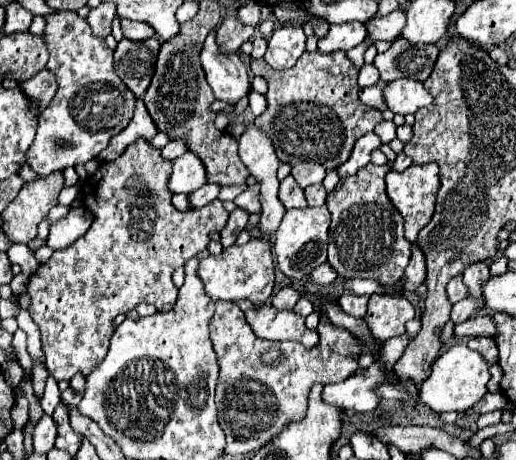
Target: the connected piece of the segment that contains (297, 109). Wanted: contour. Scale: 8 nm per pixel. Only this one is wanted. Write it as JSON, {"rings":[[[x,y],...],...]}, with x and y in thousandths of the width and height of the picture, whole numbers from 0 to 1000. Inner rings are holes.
{"rings":[[[593,111],[578,128],[578,137],[554,154],[523,150],[523,141],[516,141],[512,128],[484,124],[484,150],[492,163],[508,163],[519,176],[519,202],[516,202],[519,233],[508,250],[496,254],[492,272],[519,293],[519,302],[527,307],[535,337],[547,354],[578,359],[589,350],[605,350],[605,354],[628,359],[632,367],[651,367],[678,341],[682,320],[694,307],[694,298],[725,285],[725,276],[740,263],[740,241],[709,233],[694,215],[694,198],[698,198],[698,189],[690,180],[694,150],[682,141],[682,133],[674,128],[671,115],[620,120],[616,111]]]}

